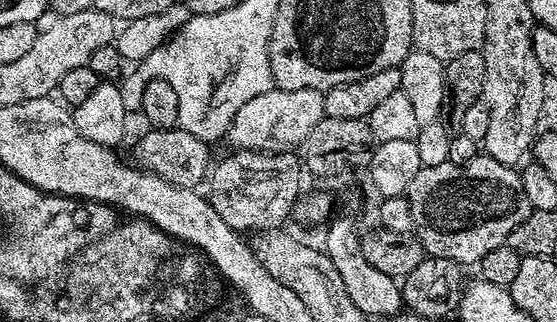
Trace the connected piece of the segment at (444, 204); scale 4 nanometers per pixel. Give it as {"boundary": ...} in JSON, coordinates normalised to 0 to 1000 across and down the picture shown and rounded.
{"boundary":[[[860,475],[835,509],[758,516],[727,602],[738,643],[741,727],[776,804],[860,823],[882,773],[908,758],[914,724],[950,674],[957,646],[935,587],[925,519]]]}

